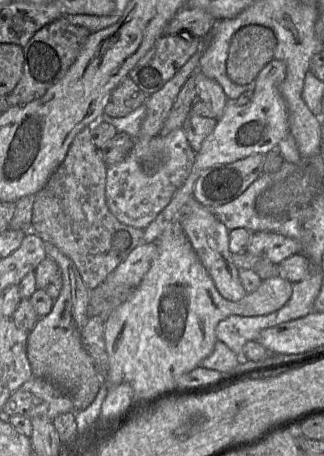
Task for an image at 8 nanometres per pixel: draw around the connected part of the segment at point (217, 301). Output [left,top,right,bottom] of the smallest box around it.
[103,217,292,414]

